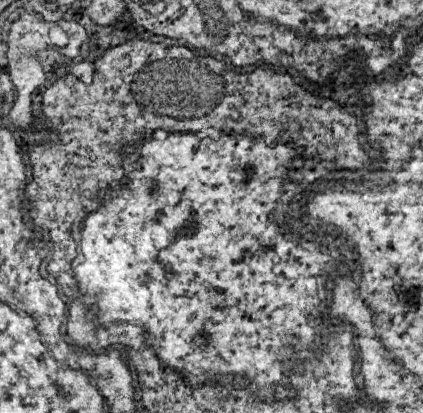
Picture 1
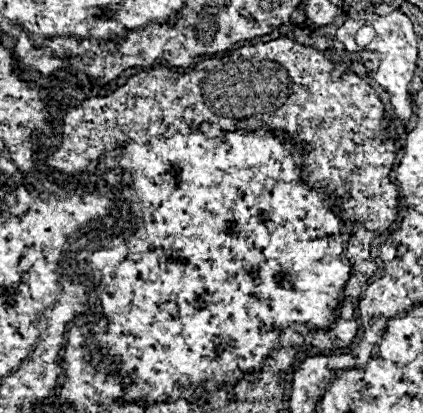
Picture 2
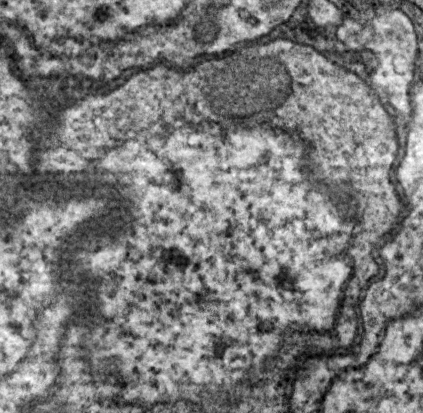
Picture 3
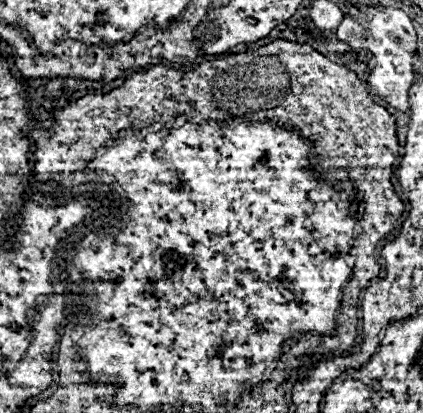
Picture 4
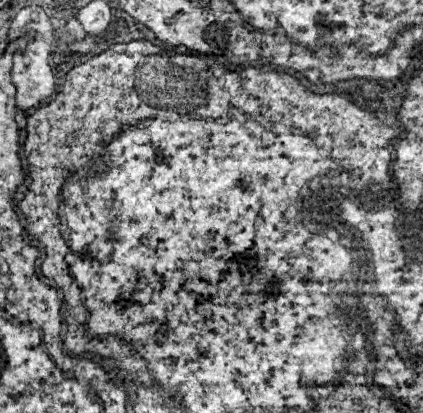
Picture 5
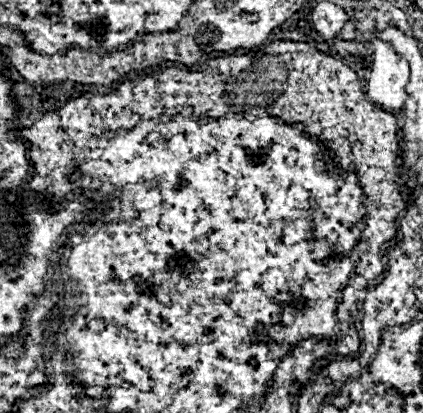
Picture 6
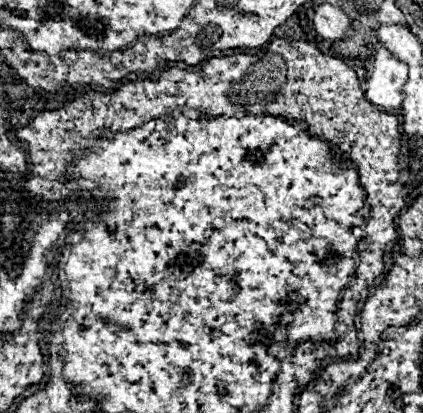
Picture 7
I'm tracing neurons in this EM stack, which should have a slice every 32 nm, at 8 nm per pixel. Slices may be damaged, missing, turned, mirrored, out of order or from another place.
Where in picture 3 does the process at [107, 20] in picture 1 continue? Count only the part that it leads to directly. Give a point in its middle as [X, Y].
[324, 13]

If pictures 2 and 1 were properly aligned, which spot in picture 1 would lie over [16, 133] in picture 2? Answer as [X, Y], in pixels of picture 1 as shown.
[406, 133]

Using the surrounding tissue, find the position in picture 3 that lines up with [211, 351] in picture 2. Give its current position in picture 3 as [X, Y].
[211, 351]

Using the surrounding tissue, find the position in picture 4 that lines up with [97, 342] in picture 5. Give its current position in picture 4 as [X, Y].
[325, 342]

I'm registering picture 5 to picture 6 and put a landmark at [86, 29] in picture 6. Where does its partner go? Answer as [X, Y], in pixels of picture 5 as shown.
[336, 29]

